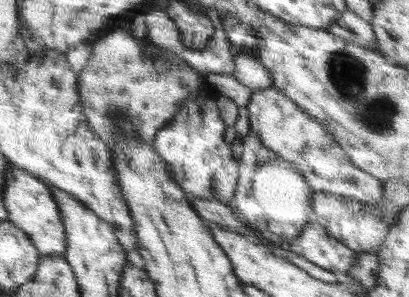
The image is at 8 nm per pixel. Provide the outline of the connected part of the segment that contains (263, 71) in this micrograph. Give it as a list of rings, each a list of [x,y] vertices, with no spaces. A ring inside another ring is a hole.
[[[255,55],[235,56],[235,80],[252,91],[262,91],[272,86],[270,72],[257,60]]]

